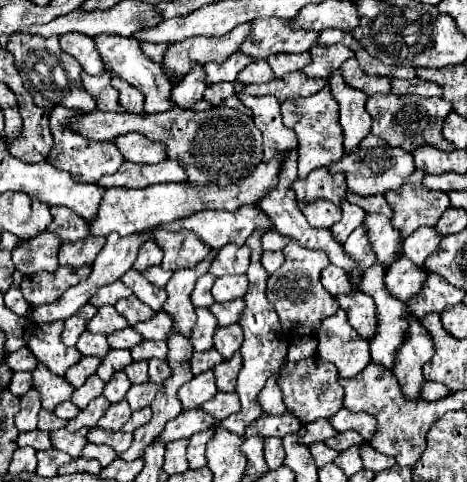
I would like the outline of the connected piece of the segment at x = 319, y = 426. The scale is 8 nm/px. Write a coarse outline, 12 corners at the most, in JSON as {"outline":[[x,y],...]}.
{"outline":[[316,420],[306,426],[298,442],[312,442],[336,436],[338,430],[328,420]]}

